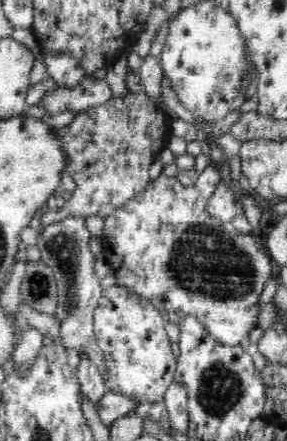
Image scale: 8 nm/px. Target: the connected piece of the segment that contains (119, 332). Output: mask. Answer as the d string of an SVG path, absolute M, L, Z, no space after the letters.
M118 285L99 289L97 301L98 306L93 312L93 327L98 347L104 355L104 372L101 374L106 390L126 395L144 406L163 402L166 389L175 378L177 358L172 353L172 344L164 329L165 320L160 310L128 287Z

